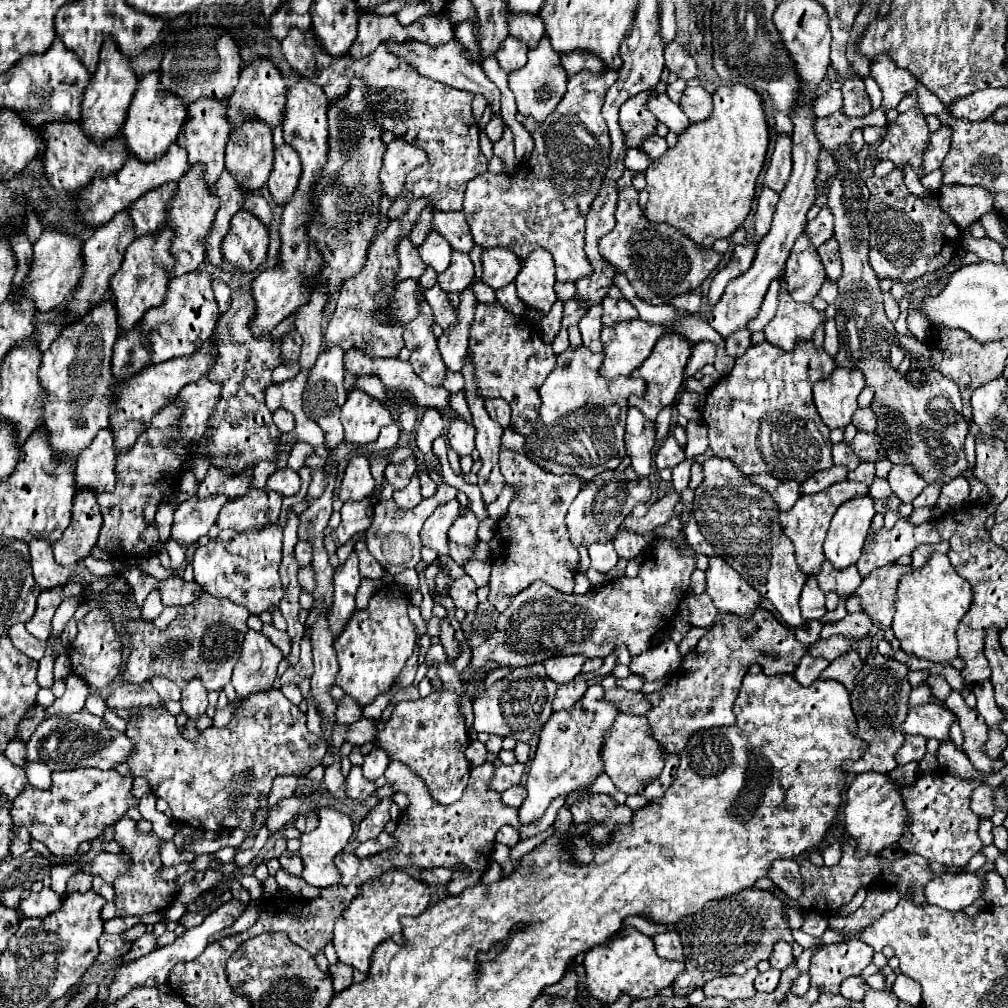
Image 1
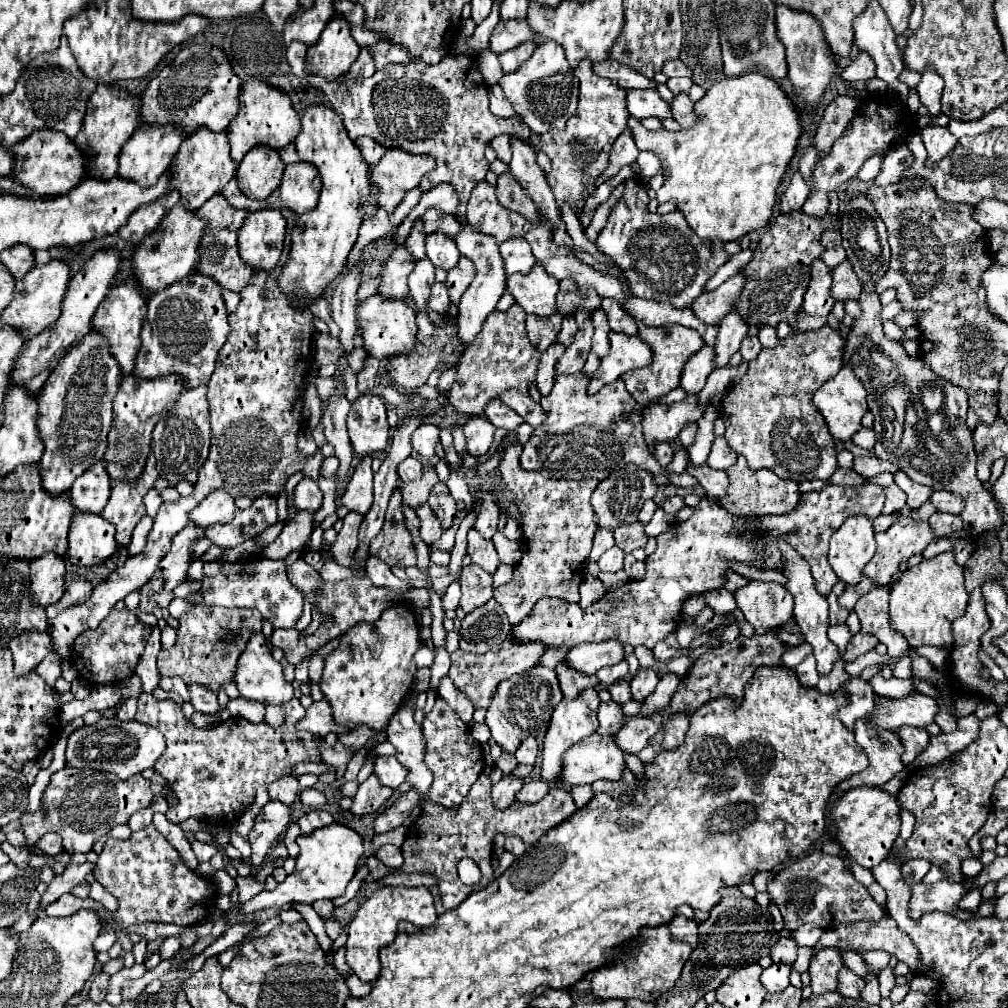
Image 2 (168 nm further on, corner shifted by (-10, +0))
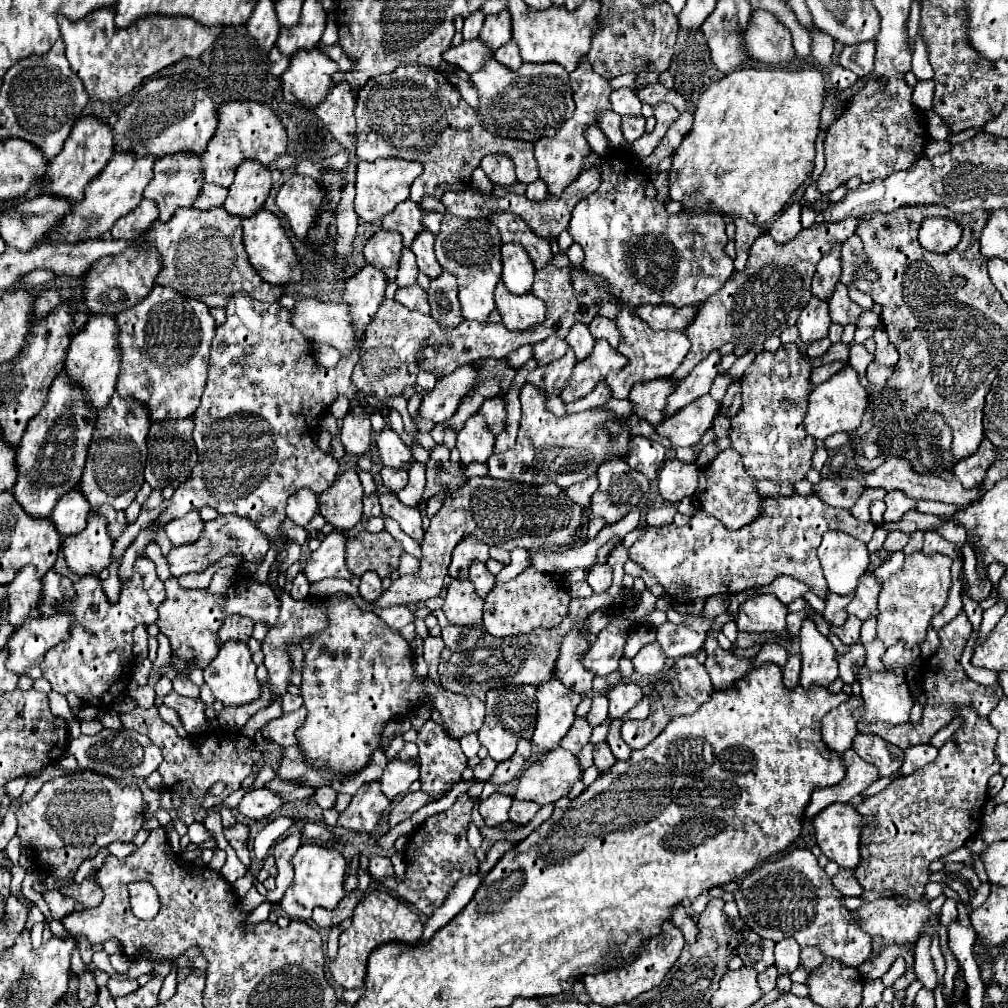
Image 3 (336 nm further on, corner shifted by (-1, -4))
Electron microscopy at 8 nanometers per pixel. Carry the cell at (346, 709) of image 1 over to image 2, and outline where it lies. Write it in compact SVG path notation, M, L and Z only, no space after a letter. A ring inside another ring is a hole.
M326 700L314 702L306 710L306 718L302 718L302 722L298 722L298 730L310 730L310 734L318 734L318 738L324 738L330 732L334 732L334 734L344 732L344 728L332 720L332 708Z

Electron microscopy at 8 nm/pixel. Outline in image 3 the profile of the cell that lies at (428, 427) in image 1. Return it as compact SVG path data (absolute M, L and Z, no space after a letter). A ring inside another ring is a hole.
M385 428L377 436L375 442L377 442L379 454L381 454L381 464L385 464L385 466L401 468L403 464L409 464L413 460L411 448L391 428Z

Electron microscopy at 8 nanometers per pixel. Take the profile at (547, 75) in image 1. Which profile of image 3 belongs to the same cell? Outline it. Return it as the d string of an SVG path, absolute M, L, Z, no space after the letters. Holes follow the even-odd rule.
M491 58L479 72L471 76L471 82L477 86L481 100L477 114L483 126L497 136L535 142L537 138L553 136L565 124L565 120L573 116L575 110L569 74L557 62L523 62L523 66L513 72Z

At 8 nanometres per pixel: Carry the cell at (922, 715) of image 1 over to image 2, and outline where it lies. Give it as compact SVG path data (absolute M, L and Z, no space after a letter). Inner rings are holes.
M912 692L906 698L886 698L880 702L878 714L866 716L866 722L876 724L886 730L896 730L904 724L926 728L934 722L934 714L938 712L938 704L934 698L924 696L920 692Z

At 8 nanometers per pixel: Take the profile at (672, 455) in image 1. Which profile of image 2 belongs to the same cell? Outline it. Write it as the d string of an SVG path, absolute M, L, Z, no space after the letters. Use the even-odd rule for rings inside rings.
M658 442L658 446L654 446L654 458L658 460L658 464L662 468L666 468L672 462L672 448L668 442Z

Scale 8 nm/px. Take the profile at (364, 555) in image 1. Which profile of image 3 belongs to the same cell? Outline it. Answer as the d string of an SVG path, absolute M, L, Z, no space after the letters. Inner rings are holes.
M365 572L365 574L361 576L359 594L361 594L363 600L367 600L367 602L375 600L377 594L381 594L381 590L383 590L383 588L381 588L381 578L379 578L377 574L373 574L373 572Z

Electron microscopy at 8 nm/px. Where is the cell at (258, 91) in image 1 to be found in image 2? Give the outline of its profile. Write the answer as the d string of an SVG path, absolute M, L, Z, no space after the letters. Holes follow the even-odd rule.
M264 82L244 84L240 90L240 110L228 126L230 156L234 158L236 164L240 164L244 154L254 146L268 146L272 150L282 150L284 146L294 142L298 130L300 130L300 116L292 108L292 102L286 94Z

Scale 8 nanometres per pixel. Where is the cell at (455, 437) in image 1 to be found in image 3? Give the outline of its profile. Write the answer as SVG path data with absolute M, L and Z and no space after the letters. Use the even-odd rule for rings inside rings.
M473 414L461 432L457 432L457 450L463 464L487 462L493 452L495 436L487 430L485 420L479 414Z

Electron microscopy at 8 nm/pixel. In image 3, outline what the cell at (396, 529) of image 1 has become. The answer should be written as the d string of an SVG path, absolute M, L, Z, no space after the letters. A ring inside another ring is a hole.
M387 530L383 532L359 532L349 538L347 546L347 566L355 576L365 574L367 570L377 572L381 578L391 576L403 554L401 542L397 542Z

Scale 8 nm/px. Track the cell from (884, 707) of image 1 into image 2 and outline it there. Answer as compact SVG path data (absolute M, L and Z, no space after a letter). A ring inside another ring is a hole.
M864 720L856 722L854 732L856 732L856 742L866 752L870 764L860 774L854 774L852 778L840 782L836 786L838 792L862 786L882 786L904 770L904 764L900 762L904 746L898 740L898 736L888 736L888 732L882 732L882 738L874 740L874 728L870 728Z

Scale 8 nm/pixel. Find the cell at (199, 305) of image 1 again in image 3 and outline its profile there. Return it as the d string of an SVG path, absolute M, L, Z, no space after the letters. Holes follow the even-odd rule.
M155 286L145 300L115 318L121 346L117 392L123 398L137 398L149 406L151 420L191 416L205 388L209 348L215 334L209 306L169 286Z

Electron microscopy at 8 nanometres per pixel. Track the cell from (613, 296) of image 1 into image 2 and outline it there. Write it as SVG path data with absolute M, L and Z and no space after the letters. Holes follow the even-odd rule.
M604 298L602 302L602 310L606 312L608 316L608 324L614 332L620 332L620 334L626 334L626 336L634 336L636 334L636 322L634 318L620 306L618 300L614 298Z

